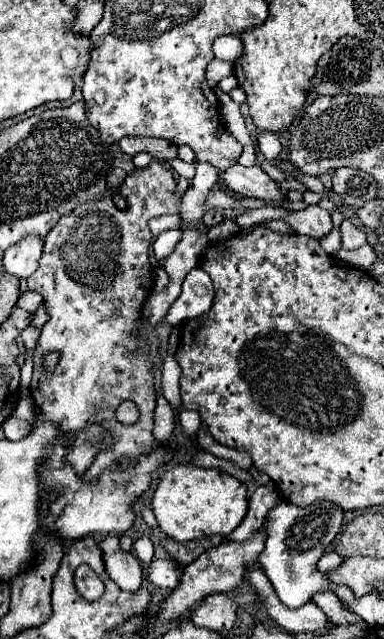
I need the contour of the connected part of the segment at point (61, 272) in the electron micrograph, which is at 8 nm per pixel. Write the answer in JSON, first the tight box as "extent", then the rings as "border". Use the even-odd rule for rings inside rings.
{"extent":[27,161,181,485],"border":[[[157,161],[143,169],[133,169],[125,177],[121,187],[105,191],[97,201],[79,203],[69,215],[63,215],[57,221],[57,225],[45,235],[43,257],[37,271],[27,279],[29,291],[37,291],[43,297],[49,315],[49,321],[43,325],[41,337],[35,347],[33,379],[29,385],[31,399],[39,407],[39,419],[53,423],[59,429],[59,437],[73,437],[93,423],[103,427],[113,437],[113,445],[101,451],[93,459],[93,465],[85,471],[85,485],[97,483],[101,473],[113,463],[119,463],[121,459],[137,459],[139,455],[153,451],[153,365],[147,357],[145,341],[137,339],[135,331],[141,319],[141,307],[153,287],[153,271],[149,263],[149,245],[153,241],[153,235],[147,227],[147,221],[151,217],[181,211],[181,197],[175,193],[175,187],[177,185],[171,171]],[[117,195],[125,199],[123,209],[115,205]],[[47,351],[61,353],[55,371],[47,371],[41,365]],[[125,399],[135,401],[139,407],[141,419],[135,425],[121,425],[113,415],[113,409]]]}

